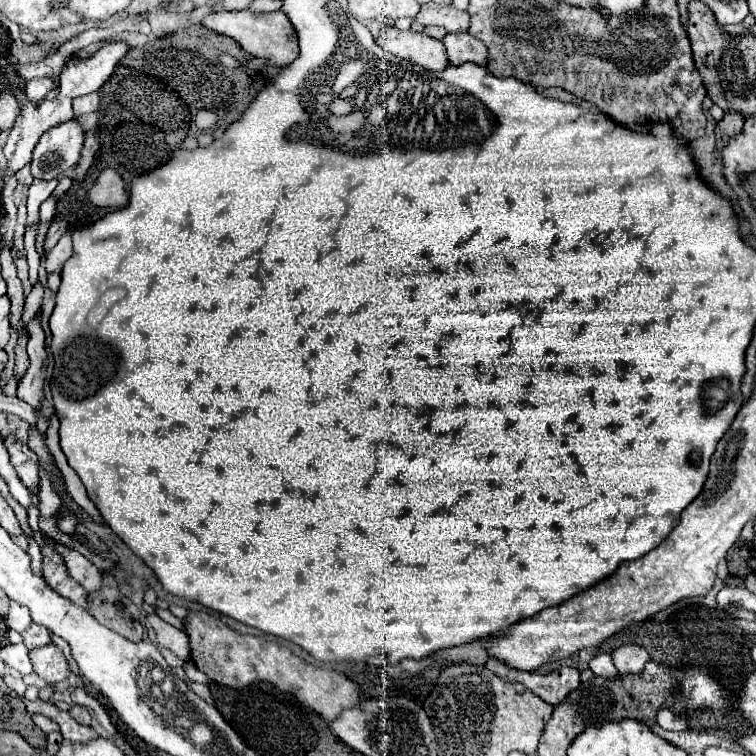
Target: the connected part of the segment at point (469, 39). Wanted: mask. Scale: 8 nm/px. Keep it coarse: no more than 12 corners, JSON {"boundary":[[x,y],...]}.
{"boundary":[[468,32],[446,34],[450,66],[486,64],[486,46]]}

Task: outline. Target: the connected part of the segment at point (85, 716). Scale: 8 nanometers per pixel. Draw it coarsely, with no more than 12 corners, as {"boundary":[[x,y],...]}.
{"boundary":[[72,706],[70,714],[78,724],[90,726],[90,712],[84,706]]}

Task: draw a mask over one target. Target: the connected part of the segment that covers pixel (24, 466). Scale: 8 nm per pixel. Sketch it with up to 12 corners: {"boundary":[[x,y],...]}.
{"boundary":[[12,434],[4,438],[24,486],[36,488],[38,456]]}

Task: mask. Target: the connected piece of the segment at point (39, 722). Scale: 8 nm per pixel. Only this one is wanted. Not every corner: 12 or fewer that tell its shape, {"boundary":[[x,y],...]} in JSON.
{"boundary":[[32,716],[42,732],[58,730],[58,724],[46,716]]}

